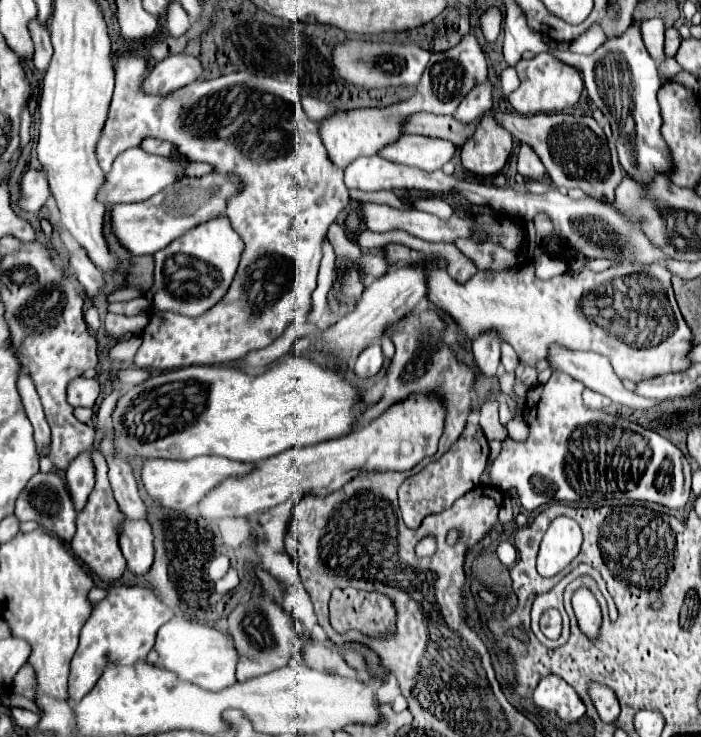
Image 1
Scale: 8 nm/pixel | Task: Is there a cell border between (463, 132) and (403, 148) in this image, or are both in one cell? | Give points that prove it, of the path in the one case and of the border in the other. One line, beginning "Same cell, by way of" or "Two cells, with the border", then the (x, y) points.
Two cells, with the border (403, 134), (416, 134), (438, 139), (445, 139), (446, 141), (452, 142), (454, 145), (457, 145), (457, 148)

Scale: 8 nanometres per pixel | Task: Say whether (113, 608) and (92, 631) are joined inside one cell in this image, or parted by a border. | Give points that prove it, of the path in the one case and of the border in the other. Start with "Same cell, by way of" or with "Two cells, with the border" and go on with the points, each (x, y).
Same cell, by way of (102, 615)

